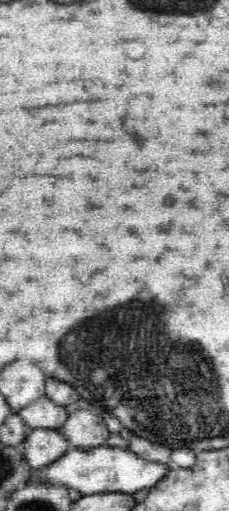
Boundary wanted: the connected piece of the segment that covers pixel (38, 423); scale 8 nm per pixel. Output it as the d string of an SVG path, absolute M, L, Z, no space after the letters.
M47 395L31 403L25 411L19 411L17 417L21 417L23 423L29 425L31 429L55 429L55 431L63 429L63 425L69 419L67 409L59 407Z

